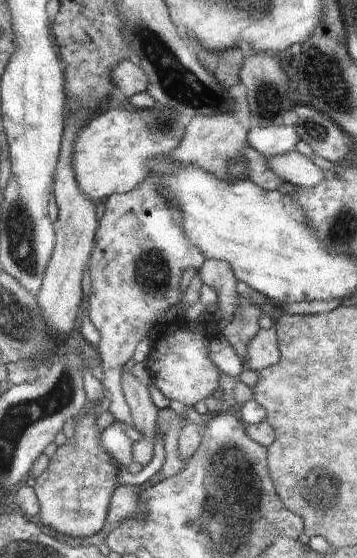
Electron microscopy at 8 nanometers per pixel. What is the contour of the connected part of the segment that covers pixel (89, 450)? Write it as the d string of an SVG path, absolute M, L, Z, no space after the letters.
M91 410L75 423L72 438L50 458L50 465L35 480L33 486L39 499L38 521L54 531L70 537L90 537L98 533L108 518L109 503L116 487L119 467L110 463L111 454L100 446L100 436L95 423L98 416Z

